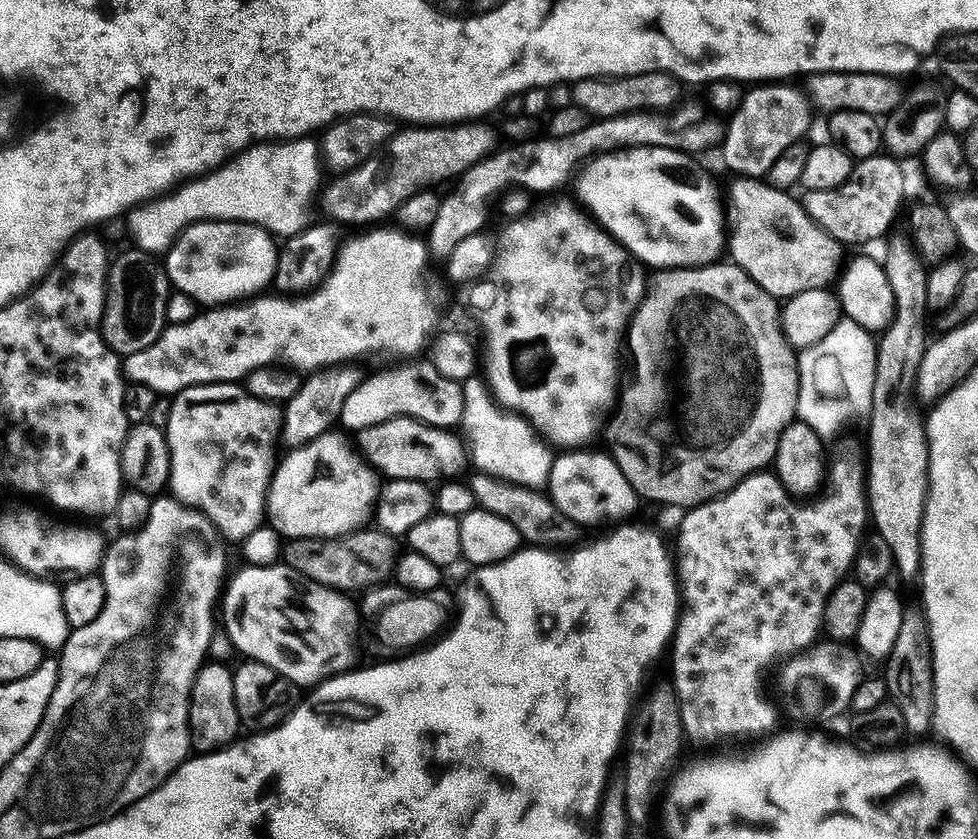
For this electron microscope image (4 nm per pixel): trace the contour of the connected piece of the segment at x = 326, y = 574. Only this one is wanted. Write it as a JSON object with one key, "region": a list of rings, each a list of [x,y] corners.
{"region":[[[365,526],[355,532],[347,532],[345,536],[297,536],[289,539],[282,548],[282,560],[298,574],[310,578],[327,588],[335,588],[337,592],[357,594],[363,588],[376,588],[383,580],[393,579],[398,551],[397,537],[388,532],[381,532],[372,526]]]}

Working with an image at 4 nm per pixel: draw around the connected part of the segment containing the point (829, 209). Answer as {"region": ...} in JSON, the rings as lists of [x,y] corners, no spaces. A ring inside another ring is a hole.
{"region":[[[877,154],[865,160],[855,161],[852,165],[852,173],[842,186],[834,190],[805,191],[802,196],[802,203],[806,214],[822,230],[826,230],[837,240],[847,241],[847,236],[861,236],[864,240],[876,240],[892,224],[892,219],[900,212],[900,199],[904,196],[904,172],[900,169],[901,161],[895,156]]]}

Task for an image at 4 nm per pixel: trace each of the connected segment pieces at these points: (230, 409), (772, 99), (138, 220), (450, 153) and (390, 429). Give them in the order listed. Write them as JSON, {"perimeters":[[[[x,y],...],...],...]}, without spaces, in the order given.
{"perimeters":[[[[236,382],[195,384],[171,397],[168,437],[170,474],[168,483],[175,499],[194,508],[216,527],[221,537],[225,532],[254,534],[266,520],[268,484],[278,463],[276,440],[282,436],[282,408],[279,403],[251,396],[247,387]]],[[[768,82],[745,91],[742,102],[727,121],[722,149],[724,164],[740,178],[767,177],[770,166],[786,146],[799,143],[812,124],[813,109],[808,98],[784,82]]],[[[312,138],[257,142],[212,172],[131,209],[126,216],[127,235],[136,239],[135,247],[149,254],[167,253],[181,232],[201,220],[235,220],[256,224],[276,238],[295,236],[309,227],[312,199],[317,199],[321,187],[321,161],[316,159],[308,164],[308,156],[315,157],[317,152],[317,141]]],[[[461,122],[459,124],[442,124],[439,126],[408,126],[405,127],[405,132],[397,131],[386,145],[386,153],[388,152],[388,157],[384,157],[384,154],[372,156],[369,160],[367,160],[366,163],[360,164],[358,167],[353,168],[352,171],[339,173],[339,175],[335,177],[336,181],[334,181],[328,189],[326,189],[327,187],[323,189],[322,200],[324,196],[325,210],[333,216],[333,218],[331,217],[333,221],[341,220],[341,222],[344,224],[364,224],[360,226],[368,226],[373,222],[383,221],[380,220],[383,218],[383,216],[391,217],[393,213],[395,213],[396,209],[399,208],[400,204],[402,202],[406,202],[406,198],[410,198],[414,194],[418,194],[419,192],[423,192],[425,190],[435,189],[437,187],[435,184],[440,184],[443,182],[443,180],[450,179],[451,176],[456,176],[455,178],[463,177],[464,172],[470,166],[474,166],[479,160],[485,160],[487,156],[491,156],[493,152],[497,151],[498,143],[496,144],[496,132],[491,128],[490,125],[484,123],[488,122]]],[[[395,416],[386,422],[363,428],[358,433],[358,448],[377,473],[383,474],[388,480],[440,482],[445,478],[459,477],[464,460],[466,464],[466,444],[456,434],[455,431],[436,428],[433,424],[424,424],[409,416]]]]}

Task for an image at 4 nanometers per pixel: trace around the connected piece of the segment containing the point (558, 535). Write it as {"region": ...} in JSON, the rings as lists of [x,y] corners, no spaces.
{"region":[[[477,471],[475,475],[476,477],[471,477],[470,483],[477,505],[490,514],[498,514],[498,518],[506,518],[506,522],[510,522],[510,526],[518,530],[521,541],[549,550],[564,550],[567,549],[564,548],[567,544],[576,546],[581,543],[581,525],[566,518],[566,514],[562,514],[562,510],[558,510],[556,503],[543,491],[523,488],[520,484],[511,484],[509,480],[497,480],[496,477],[481,471]]]}

